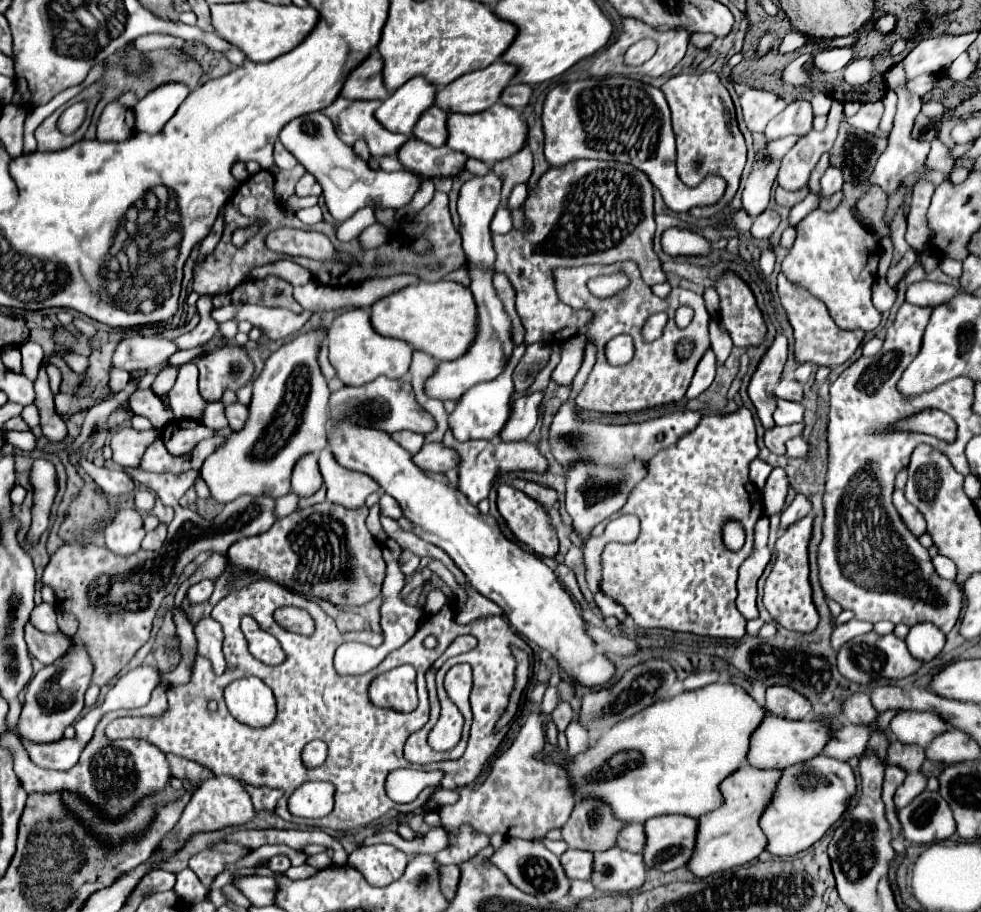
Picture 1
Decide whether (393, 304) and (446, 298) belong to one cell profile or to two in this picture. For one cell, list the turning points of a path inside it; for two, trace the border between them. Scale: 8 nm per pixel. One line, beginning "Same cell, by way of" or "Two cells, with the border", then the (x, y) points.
Same cell, by way of (422, 303)

